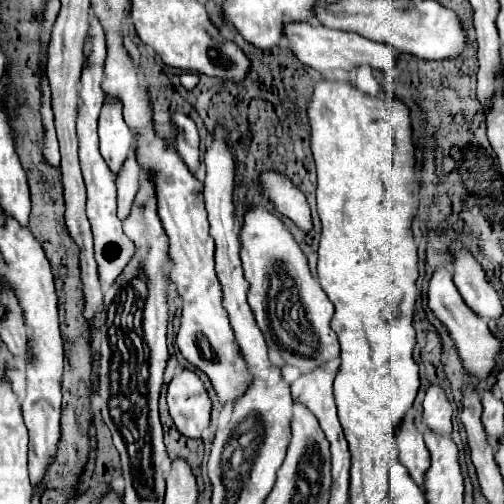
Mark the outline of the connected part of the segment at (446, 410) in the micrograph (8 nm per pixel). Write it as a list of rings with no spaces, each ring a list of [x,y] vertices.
[[[433,382],[425,394],[425,402],[423,402],[423,422],[425,426],[429,426],[431,430],[435,430],[437,434],[451,434],[451,418],[453,418],[453,406],[447,400],[445,390],[441,388],[441,384]]]

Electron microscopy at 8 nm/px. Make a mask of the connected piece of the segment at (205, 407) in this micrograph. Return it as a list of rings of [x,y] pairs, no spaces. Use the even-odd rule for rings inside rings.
[[[183,370],[171,378],[167,406],[177,430],[187,438],[199,438],[209,426],[213,402],[203,380],[191,370]]]

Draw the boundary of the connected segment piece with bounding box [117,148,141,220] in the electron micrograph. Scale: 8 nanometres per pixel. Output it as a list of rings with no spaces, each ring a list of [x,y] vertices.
[[[131,148],[131,154],[127,158],[127,166],[123,170],[123,174],[117,178],[117,216],[121,220],[125,220],[131,212],[133,206],[133,198],[139,190],[139,166],[135,166],[135,154]]]

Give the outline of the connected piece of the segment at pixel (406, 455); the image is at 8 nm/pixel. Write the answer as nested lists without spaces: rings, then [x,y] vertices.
[[[411,414],[403,420],[401,432],[395,440],[397,440],[397,448],[399,448],[399,462],[409,470],[409,476],[423,490],[425,472],[431,466],[431,458],[429,458],[429,450],[423,444],[421,430],[413,424]]]

